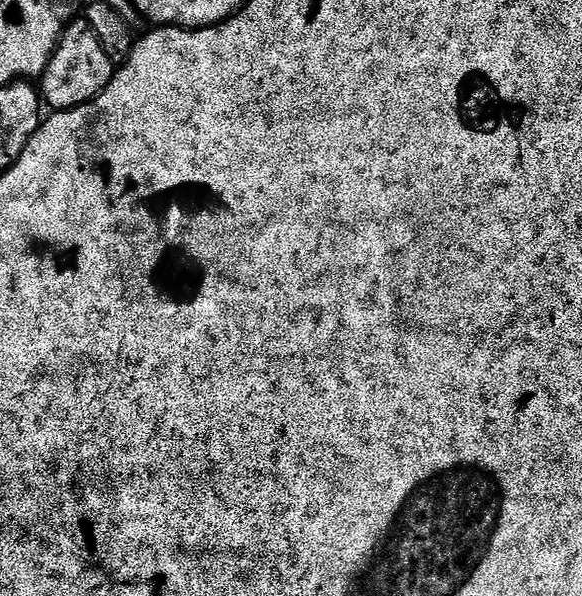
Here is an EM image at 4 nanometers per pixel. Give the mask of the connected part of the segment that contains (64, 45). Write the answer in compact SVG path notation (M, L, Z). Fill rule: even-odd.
M74 18L61 34L55 53L39 80L44 106L53 111L66 111L80 103L88 103L113 80L114 70L111 57L107 57L103 45L99 45L99 37L95 37L95 29L91 29L85 18Z

